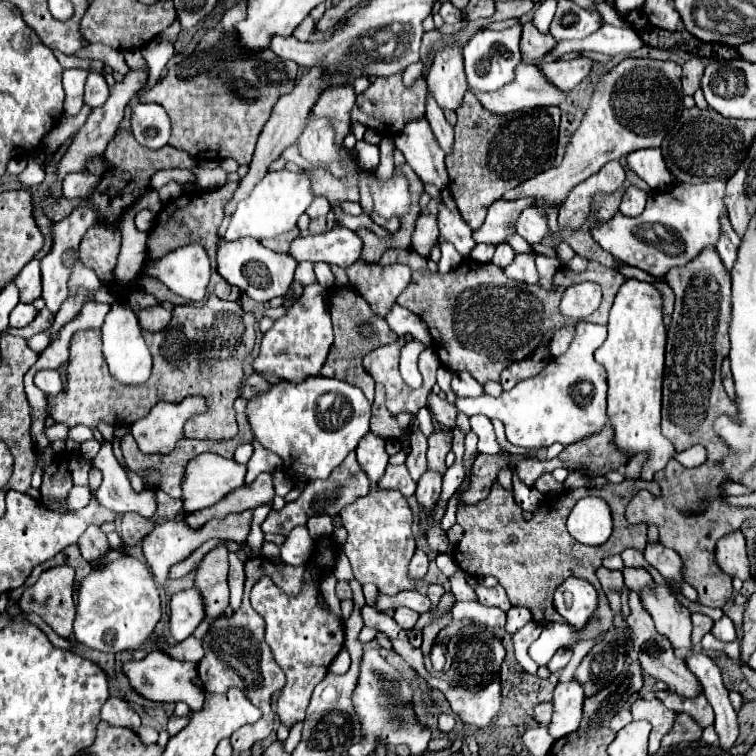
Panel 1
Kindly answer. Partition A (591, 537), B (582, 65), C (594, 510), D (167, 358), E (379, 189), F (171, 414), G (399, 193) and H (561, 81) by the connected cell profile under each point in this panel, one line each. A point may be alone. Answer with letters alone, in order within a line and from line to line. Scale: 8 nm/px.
A C
B H
D
E G
F

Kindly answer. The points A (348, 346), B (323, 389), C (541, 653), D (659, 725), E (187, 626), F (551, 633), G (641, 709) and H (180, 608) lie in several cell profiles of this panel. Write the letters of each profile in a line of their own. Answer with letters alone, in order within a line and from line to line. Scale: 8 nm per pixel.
A
B
C F
D G
E H

